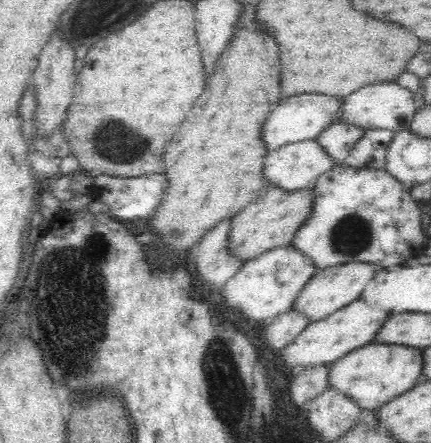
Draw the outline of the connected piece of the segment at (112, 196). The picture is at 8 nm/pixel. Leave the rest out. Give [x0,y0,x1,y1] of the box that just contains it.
[89,173,169,222]

